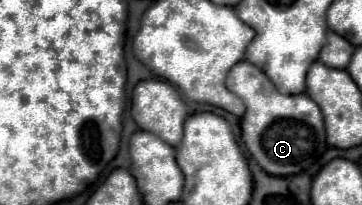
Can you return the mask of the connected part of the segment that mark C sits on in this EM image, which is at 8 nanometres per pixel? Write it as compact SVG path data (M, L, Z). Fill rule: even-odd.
M242 60L228 72L228 90L238 94L246 104L242 118L242 140L252 158L272 176L292 176L310 168L328 148L322 112L318 104L306 94L284 96L276 86L258 70L258 66Z

